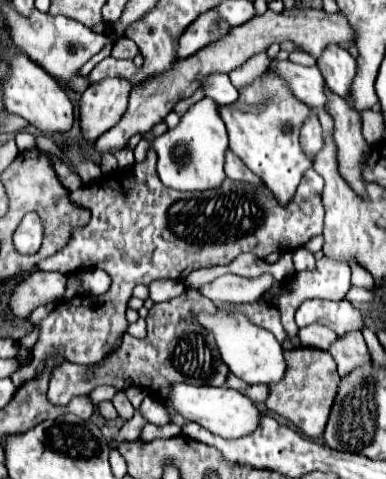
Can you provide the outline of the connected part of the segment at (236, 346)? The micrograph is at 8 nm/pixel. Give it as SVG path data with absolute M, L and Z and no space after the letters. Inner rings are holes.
M217 312L215 316L211 314L201 314L197 322L203 328L209 328L209 332L215 334L215 342L219 346L221 358L229 366L229 370L239 376L241 380L249 384L273 384L279 382L285 374L285 358L283 358L283 348L281 344L263 328L257 328L255 324L249 324L241 314L225 314Z

